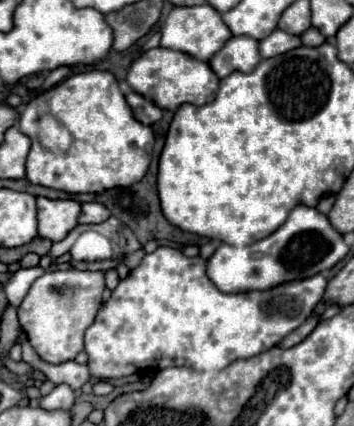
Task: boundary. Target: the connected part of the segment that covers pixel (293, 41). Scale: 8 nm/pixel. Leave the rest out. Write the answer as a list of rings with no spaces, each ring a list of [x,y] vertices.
[[[275,29],[275,33],[271,33],[263,41],[259,41],[259,51],[261,51],[261,57],[267,59],[267,57],[275,57],[279,53],[287,53],[299,45],[301,45],[301,37],[295,37],[281,29]]]

